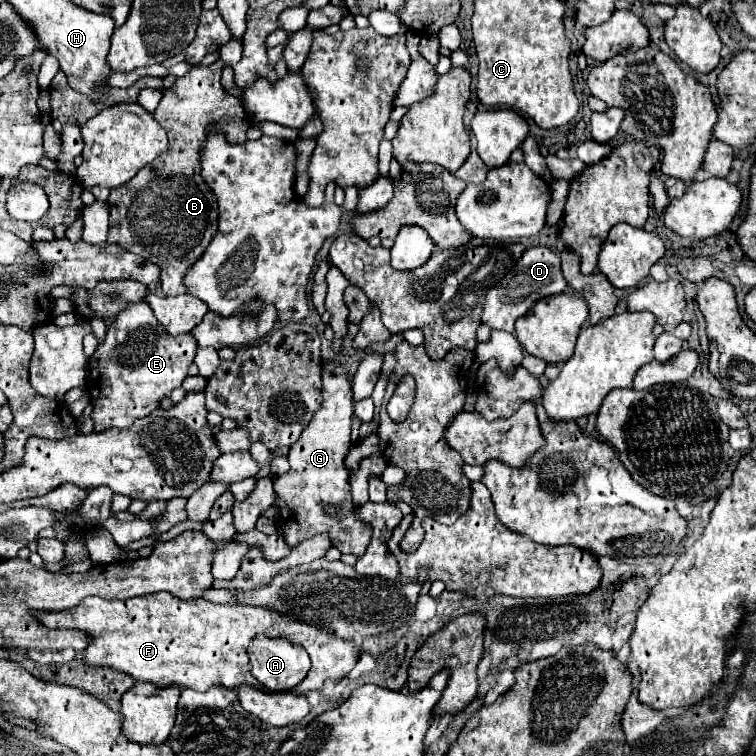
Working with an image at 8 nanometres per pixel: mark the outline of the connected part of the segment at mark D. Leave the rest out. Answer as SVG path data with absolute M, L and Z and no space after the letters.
M528 248L516 266L486 294L484 310L482 310L482 324L490 326L492 330L506 330L514 332L514 322L524 316L538 300L562 294L568 290L568 282L560 270L560 258L550 248Z

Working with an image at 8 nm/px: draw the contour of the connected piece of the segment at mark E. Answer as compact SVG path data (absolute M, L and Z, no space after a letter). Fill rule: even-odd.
M146 302L128 304L122 312L118 312L114 322L108 324L104 340L90 356L86 388L94 404L94 432L130 428L134 420L156 410L162 398L182 386L188 376L188 368L194 362L196 350L198 344L194 344L192 334L168 334Z

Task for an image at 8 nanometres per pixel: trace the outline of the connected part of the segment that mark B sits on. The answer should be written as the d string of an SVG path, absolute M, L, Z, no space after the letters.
M216 60L210 66L192 66L186 76L178 78L172 88L162 92L164 96L154 112L154 120L168 132L168 150L142 168L138 176L110 190L108 198L108 242L154 262L160 268L160 284L166 296L186 294L182 276L186 274L186 268L190 268L204 254L216 234L216 196L202 182L198 168L198 152L206 136L206 126L216 122L230 142L238 142L246 140L246 130L252 124L240 100L222 92L222 68L222 60Z

